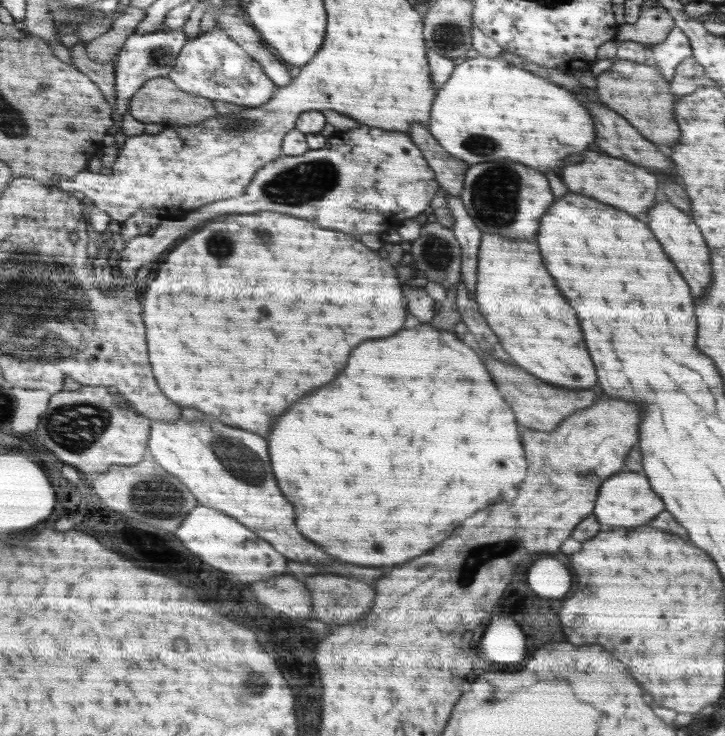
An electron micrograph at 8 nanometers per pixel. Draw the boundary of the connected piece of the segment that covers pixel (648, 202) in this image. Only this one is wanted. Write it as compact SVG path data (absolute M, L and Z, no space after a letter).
M586 152L584 162L566 166L562 172L562 180L570 192L580 192L584 196L592 196L594 200L604 200L604 204L624 208L626 212L632 212L632 216L646 214L657 202L654 194L658 190L658 178L654 174L644 170L643 166L632 164L631 161L624 162L620 158L610 158L596 152Z

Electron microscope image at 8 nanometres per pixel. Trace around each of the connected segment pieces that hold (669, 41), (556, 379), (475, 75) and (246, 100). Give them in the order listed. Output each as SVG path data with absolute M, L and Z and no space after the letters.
M677 26L671 31L662 44L650 47L656 58L656 68L659 68L666 80L671 81L675 74L675 68L685 58L692 57L693 52L683 29Z
M483 234L478 253L477 280L475 300L480 304L480 312L488 320L488 326L496 332L502 348L516 360L518 366L534 373L540 380L562 388L584 390L596 384L596 372L588 356L576 312L574 308L570 308L566 298L556 288L552 276L544 268L536 242L510 240L507 236Z
M478 55L454 67L452 76L442 86L436 104L431 108L430 128L432 136L452 155L469 165L492 162L494 160L516 160L536 168L538 172L560 170L566 156L586 152L594 140L594 122L590 112L574 98L572 92L556 86L528 70L516 68L503 58Z
M218 27L211 32L202 32L194 39L187 39L168 76L175 81L179 89L186 93L208 98L211 101L220 100L245 107L264 106L274 98L275 92L278 90L278 85L267 75L263 65L251 57L237 42L234 42L225 30Z

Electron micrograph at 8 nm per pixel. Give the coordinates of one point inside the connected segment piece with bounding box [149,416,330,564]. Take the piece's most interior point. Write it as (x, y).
(226, 468)

